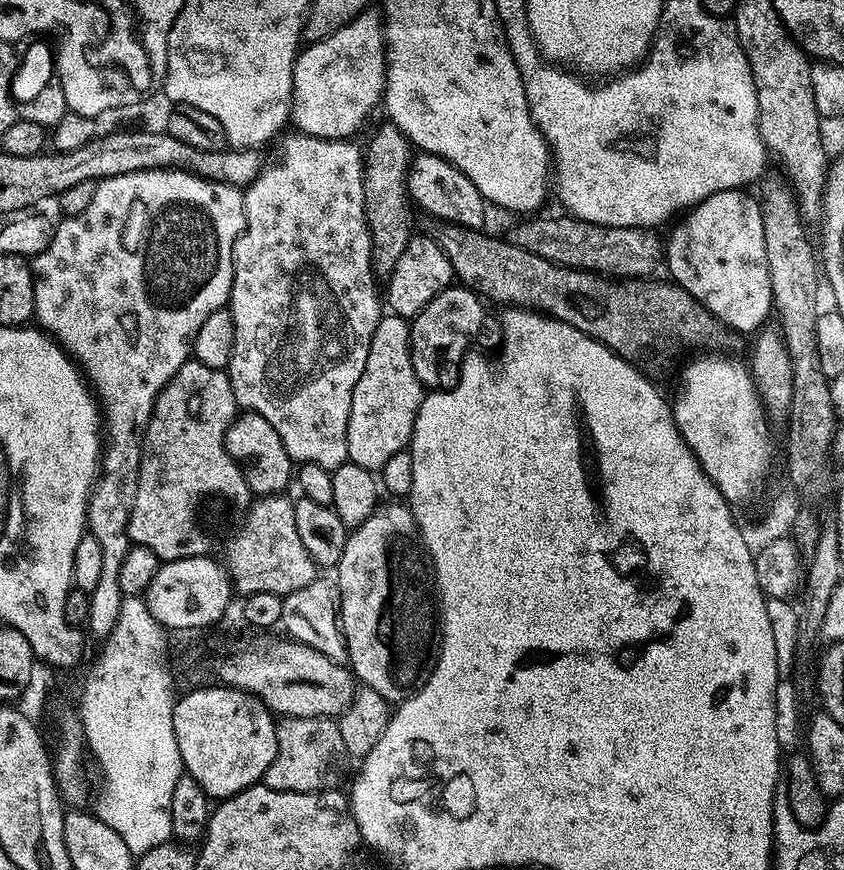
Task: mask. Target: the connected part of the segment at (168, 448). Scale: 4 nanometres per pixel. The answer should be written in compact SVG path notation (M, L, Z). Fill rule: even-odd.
M190 358L179 370L174 374L174 378L170 378L170 382L166 382L166 386L158 394L158 398L154 402L154 410L152 417L148 423L148 429L144 432L144 451L140 458L140 477L138 478L138 494L134 498L134 506L130 514L130 522L128 523L128 539L133 545L141 544L149 547L160 561L168 561L174 559L190 558L191 556L207 556L212 552L212 539L223 530L224 524L228 524L232 520L232 516L228 512L233 512L237 518L243 517L247 513L253 499L253 493L248 491L248 483L234 458L230 458L230 454L224 445L224 435L232 421L238 415L238 405L234 398L234 390L230 386L230 378L227 371L223 368L211 368L203 364L201 360Z

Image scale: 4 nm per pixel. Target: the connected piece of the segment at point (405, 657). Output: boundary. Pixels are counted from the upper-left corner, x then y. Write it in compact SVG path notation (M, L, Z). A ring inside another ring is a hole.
M400 502L388 503L392 504L381 503L362 526L349 531L346 550L342 550L342 558L334 569L334 579L340 591L340 628L348 647L351 673L363 687L377 691L386 701L403 702L426 686L440 661L442 621L438 615L432 561L420 539L412 510Z

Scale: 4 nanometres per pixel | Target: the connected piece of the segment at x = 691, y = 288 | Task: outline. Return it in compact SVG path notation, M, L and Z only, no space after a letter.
M738 188L722 190L691 209L679 221L681 224L669 234L668 240L666 236L666 268L668 264L667 275L694 299L702 302L702 306L706 306L706 310L710 310L710 314L725 329L755 333L765 327L764 319L771 317L774 309L770 270L766 262L766 238L762 234L762 210L759 199L746 193Z

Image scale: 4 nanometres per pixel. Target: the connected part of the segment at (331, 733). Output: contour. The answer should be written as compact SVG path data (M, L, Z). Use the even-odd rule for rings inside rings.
M285 716L276 725L274 762L264 771L262 783L283 792L326 792L339 785L348 763L346 743L335 719Z

